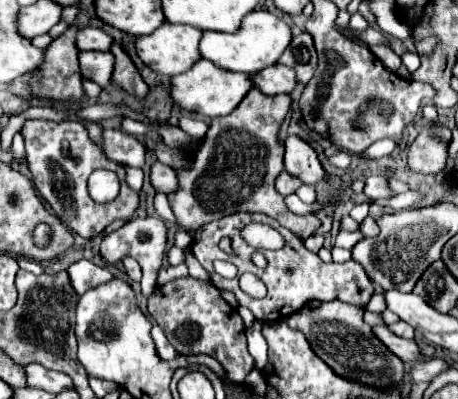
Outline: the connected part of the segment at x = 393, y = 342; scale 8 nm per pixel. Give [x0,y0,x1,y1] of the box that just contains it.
[372,324,420,362]

